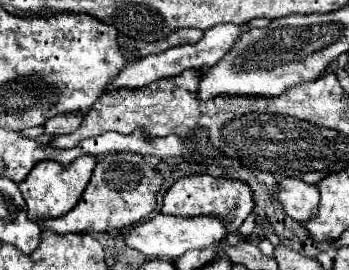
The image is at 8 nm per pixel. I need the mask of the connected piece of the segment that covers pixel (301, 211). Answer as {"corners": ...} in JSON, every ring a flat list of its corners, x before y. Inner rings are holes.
{"corners":[[285,178,279,182,279,202,283,204,285,212,299,222,305,222,315,216,319,208,319,190,317,186,305,184,303,180]]}

